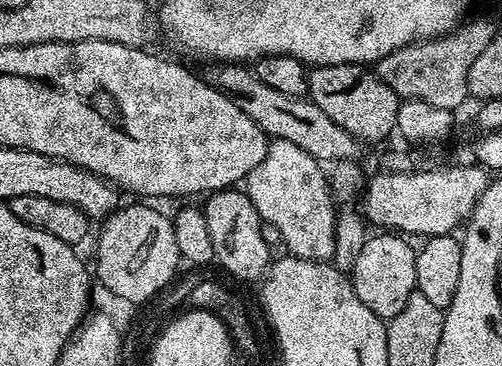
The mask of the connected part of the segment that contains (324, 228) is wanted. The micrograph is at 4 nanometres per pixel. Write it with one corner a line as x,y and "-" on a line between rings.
271,139
264,162
248,173
244,181
246,197
256,206
263,224
277,226
286,243
285,251
305,260
330,262
336,246
338,212
332,184
322,173
323,165
312,154
300,150
293,142

